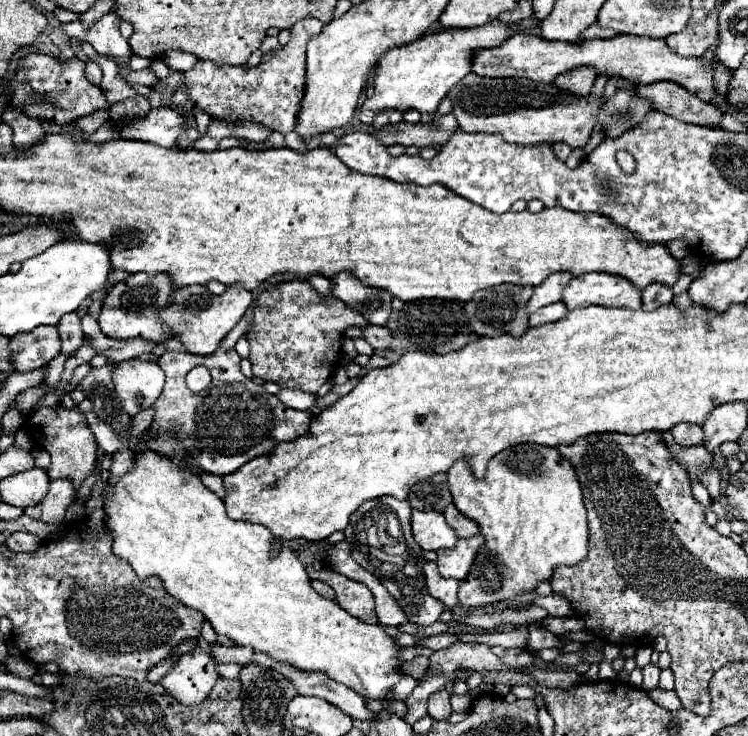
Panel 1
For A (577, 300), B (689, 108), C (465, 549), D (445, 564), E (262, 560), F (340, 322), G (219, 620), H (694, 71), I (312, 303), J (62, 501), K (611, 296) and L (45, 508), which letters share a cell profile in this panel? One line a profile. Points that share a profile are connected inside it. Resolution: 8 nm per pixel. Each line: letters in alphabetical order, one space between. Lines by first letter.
A K
B
C D
E G
F I
H
J L

